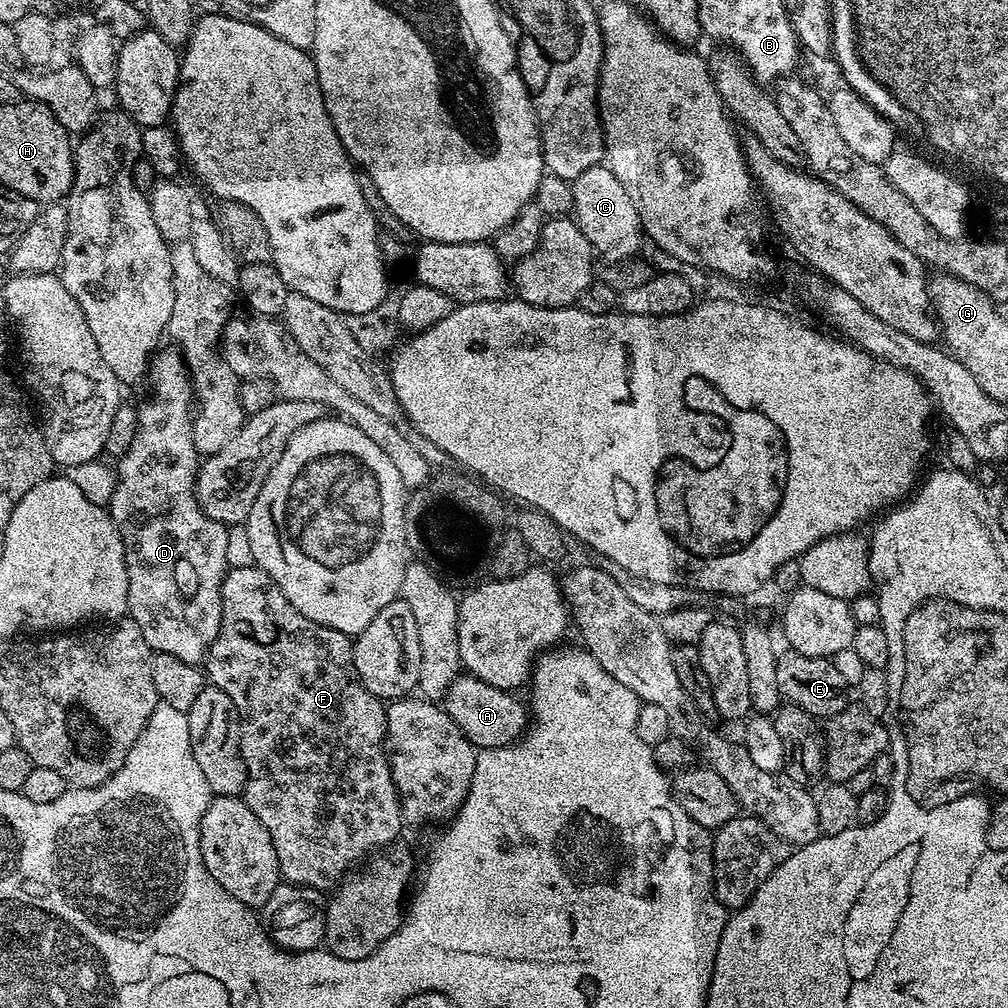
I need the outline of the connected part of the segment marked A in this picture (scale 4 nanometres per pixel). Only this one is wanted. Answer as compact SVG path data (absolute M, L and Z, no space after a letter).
M460 674L449 686L442 707L452 715L452 721L462 730L477 750L485 748L501 748L507 744L515 744L525 735L530 724L530 714L526 704L519 700L519 695L511 691L495 688L478 678Z

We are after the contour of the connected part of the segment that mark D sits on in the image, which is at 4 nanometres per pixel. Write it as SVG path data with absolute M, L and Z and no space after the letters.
M157 351L151 358L152 401L140 412L140 441L118 463L118 479L110 515L122 538L128 567L127 615L142 630L153 653L174 654L182 662L199 665L220 629L220 587L228 571L228 528L214 522L196 501L198 453L192 441L194 397L188 364L179 351Z

